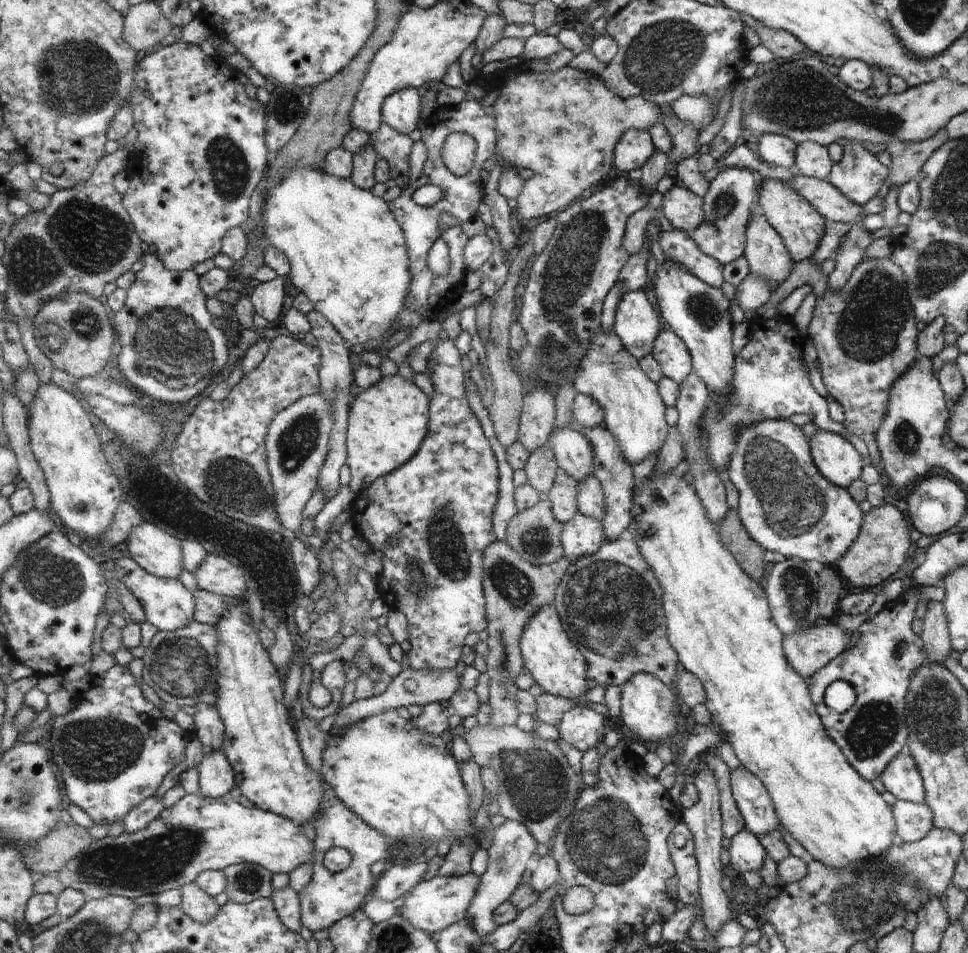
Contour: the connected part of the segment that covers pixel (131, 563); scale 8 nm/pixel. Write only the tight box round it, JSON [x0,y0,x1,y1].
[111,556,196,631]

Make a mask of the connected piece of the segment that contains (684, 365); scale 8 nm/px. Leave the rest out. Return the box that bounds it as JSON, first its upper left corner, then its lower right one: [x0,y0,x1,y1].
[652,330,694,386]

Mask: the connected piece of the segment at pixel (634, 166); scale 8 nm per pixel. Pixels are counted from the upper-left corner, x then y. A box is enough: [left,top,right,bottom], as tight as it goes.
[614,129,657,172]

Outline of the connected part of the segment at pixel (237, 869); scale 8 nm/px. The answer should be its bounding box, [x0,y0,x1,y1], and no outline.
[223,863,274,904]

